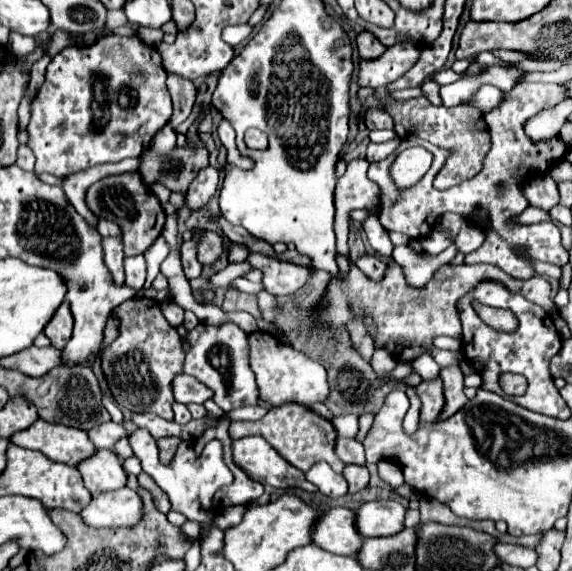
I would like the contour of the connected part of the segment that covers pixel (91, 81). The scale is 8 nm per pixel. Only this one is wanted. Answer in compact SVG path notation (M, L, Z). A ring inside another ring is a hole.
M111 35L111 37L103 37L101 41L97 41L95 45L91 47L65 47L59 55L53 57L53 61L49 63L47 67L47 73L45 73L45 83L41 85L37 97L33 99L31 103L31 121L27 125L27 135L29 135L29 149L33 151L33 155L37 157L37 163L35 163L35 173L51 173L51 175L69 175L69 173L75 173L75 171L85 171L93 165L101 165L101 163L119 163L127 157L139 157L143 153L143 149L147 149L151 145L151 139L153 135L165 127L171 119L171 113L173 113L173 105L171 105L171 95L169 95L169 89L167 89L167 73L161 65L161 57L157 53L155 47L149 47L145 45L143 41L139 41L137 37L121 37L121 35Z

